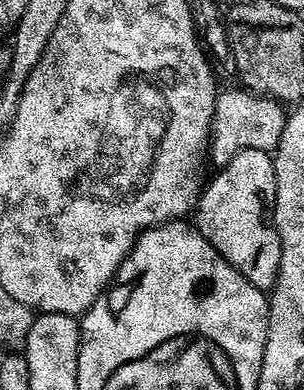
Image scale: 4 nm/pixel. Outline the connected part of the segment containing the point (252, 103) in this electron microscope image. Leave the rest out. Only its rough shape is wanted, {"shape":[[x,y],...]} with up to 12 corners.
{"shape":[[222,89],[207,158],[272,152],[287,110],[252,90]]}

